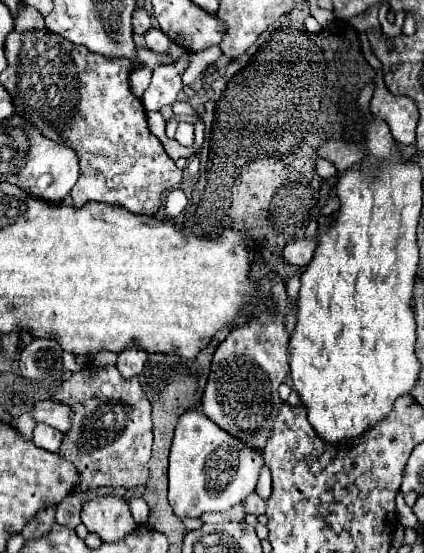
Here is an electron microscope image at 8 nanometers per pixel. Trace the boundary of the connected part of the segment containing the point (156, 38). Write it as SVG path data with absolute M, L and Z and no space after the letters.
M157 27L147 31L145 41L147 41L147 47L151 51L155 51L155 53L165 53L169 49L169 45L171 45L171 39L161 29L157 29Z

